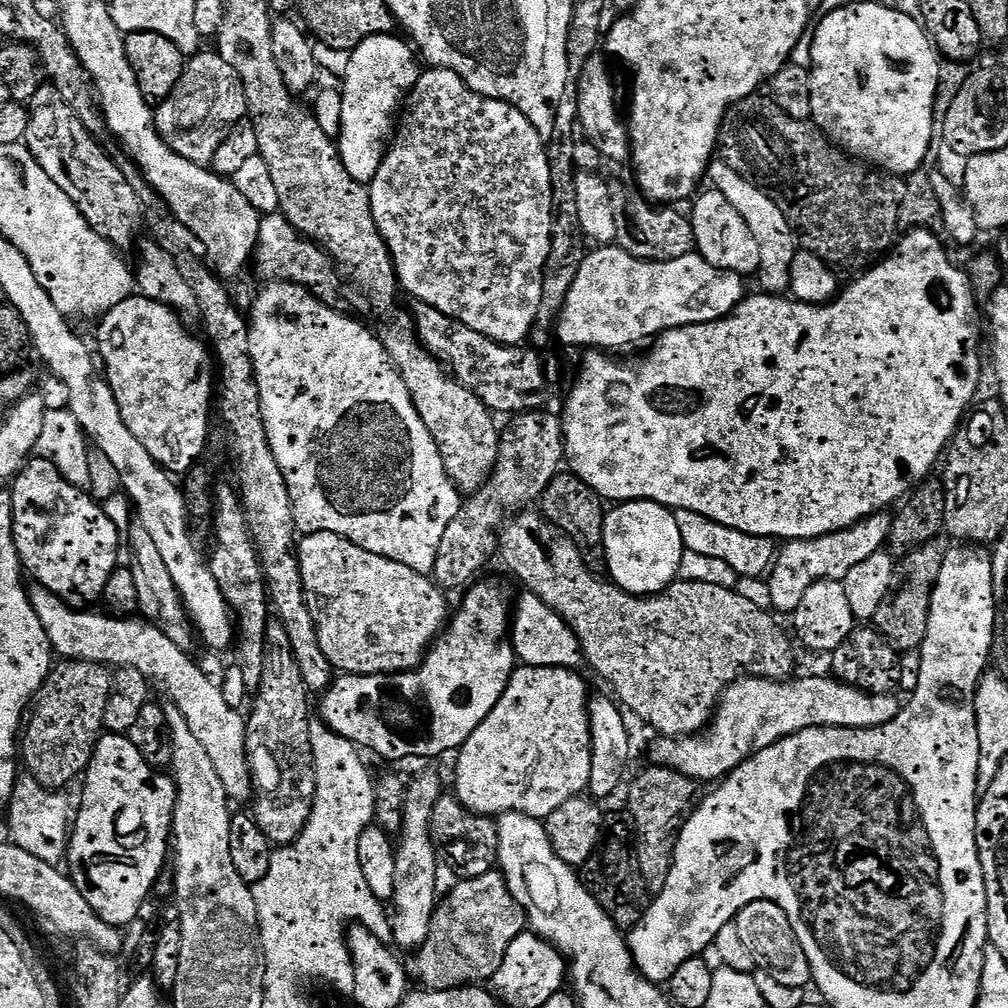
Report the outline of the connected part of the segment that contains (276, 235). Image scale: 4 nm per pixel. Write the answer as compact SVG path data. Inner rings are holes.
M268 214L261 219L254 251L254 268L255 264L256 272L264 282L297 284L307 288L322 303L339 305L340 292L336 289L338 272L331 259L307 236L296 232L285 216Z

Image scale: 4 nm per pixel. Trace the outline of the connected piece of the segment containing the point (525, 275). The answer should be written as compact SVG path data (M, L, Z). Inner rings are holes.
M429 67L421 71L418 82L406 97L406 103L403 105L402 115L399 117L398 127L390 141L388 152L384 155L382 166L378 166L378 174L374 174L368 188L368 197L374 214L374 222L388 248L388 253L392 255L396 278L403 291L405 288L410 295L416 296L412 298L419 303L434 306L434 310L442 310L442 314L470 326L470 330L478 330L478 334L486 334L486 338L496 340L499 344L520 346L529 339L532 325L536 323L536 307L539 306L542 298L544 267L552 245L554 209L552 207L552 175L548 165L545 141L517 108L501 100L491 100L480 96L465 86L462 78L458 78L458 74L445 68Z

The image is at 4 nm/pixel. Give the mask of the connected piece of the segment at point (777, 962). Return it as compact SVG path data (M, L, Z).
M769 900L750 902L750 906L739 912L734 923L743 945L750 950L757 965L770 973L775 980L782 982L782 986L804 990L812 984L812 971L806 958L806 950L802 950L802 942L798 942L794 926L790 926L790 918L786 918L786 914L778 905Z

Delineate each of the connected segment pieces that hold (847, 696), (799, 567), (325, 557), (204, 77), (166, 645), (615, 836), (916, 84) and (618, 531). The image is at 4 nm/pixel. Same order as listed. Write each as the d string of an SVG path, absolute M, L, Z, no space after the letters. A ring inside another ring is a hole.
M746 676L735 680L720 696L716 711L703 734L656 738L652 744L651 763L662 768L672 768L697 782L719 782L755 752L766 750L766 746L807 728L880 728L900 712L902 704L895 700L895 695L864 692L861 688L851 688L848 684L825 676L804 676L801 680L763 680L757 676Z
M887 511L875 512L873 516L859 520L857 524L843 528L841 532L831 532L809 540L787 541L779 549L766 580L772 599L772 608L777 613L791 614L795 612L798 602L802 602L802 594L806 594L806 590L810 590L814 582L843 581L845 574L854 570L854 566L866 562L866 558L870 558L887 545L891 525L892 516Z
M310 532L299 541L298 555L302 570L304 597L318 630L322 654L340 674L383 676L390 672L410 672L424 660L424 653L440 635L449 619L445 593L435 579L423 572L410 570L402 562L370 554L354 542L329 532Z
M201 51L185 63L182 78L165 100L155 109L156 130L174 154L194 164L211 165L218 146L226 142L226 134L247 117L248 103L242 82L227 62L215 51Z
M41 584L27 585L28 597L46 630L46 638L52 643L52 651L64 660L85 660L91 664L113 666L117 669L133 668L141 672L153 685L161 684L168 691L171 703L186 718L194 738L202 742L210 763L222 781L229 801L253 799L252 771L246 754L246 730L248 725L241 709L232 708L226 702L224 689L216 684L191 660L189 653L180 649L143 618L117 618L99 611L81 610L65 604Z
M627 810L608 812L594 854L584 863L582 879L586 890L602 906L602 910L621 930L631 930L648 911L650 893L642 878L636 857L636 827L632 813Z
M854 2L819 20L816 33L815 28L811 33L811 123L847 155L899 178L921 171L923 164L920 163L928 156L928 147L932 144L932 111L940 88L938 53L921 21L912 16L884 4Z
M626 500L613 508L604 518L602 556L608 559L607 575L631 596L655 596L679 577L685 553L674 511L649 500Z

